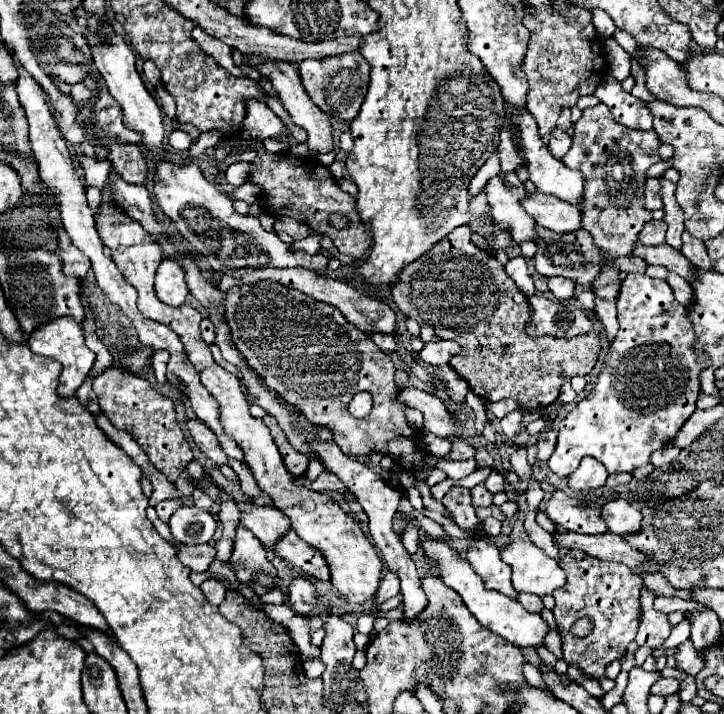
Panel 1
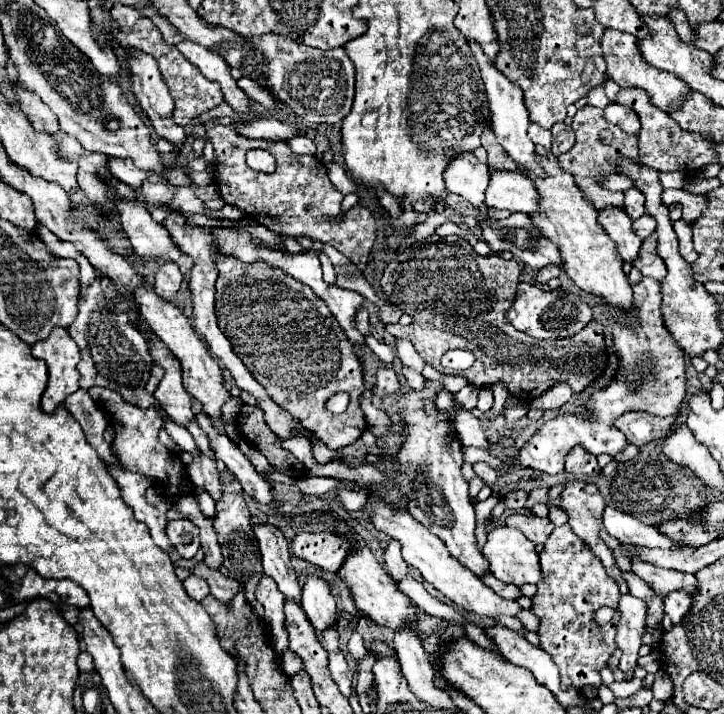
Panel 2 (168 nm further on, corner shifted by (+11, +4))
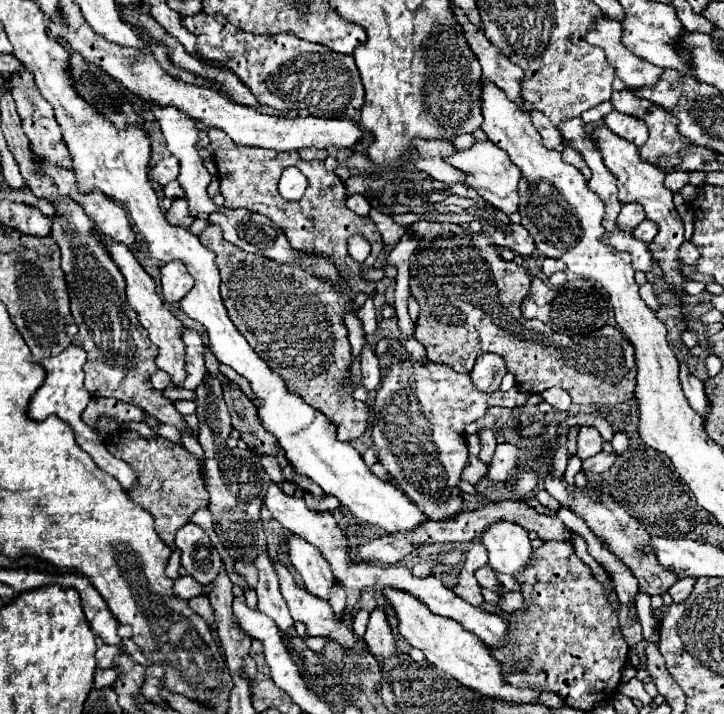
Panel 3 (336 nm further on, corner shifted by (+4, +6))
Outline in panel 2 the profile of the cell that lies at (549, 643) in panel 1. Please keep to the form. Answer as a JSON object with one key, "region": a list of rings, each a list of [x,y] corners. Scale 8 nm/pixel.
{"region":[[[523,609],[523,611],[521,611],[521,617],[519,617],[519,621],[523,623],[523,627],[525,627],[527,631],[533,631],[533,633],[537,633],[539,619],[537,619],[537,615],[535,615],[533,611],[527,611],[527,609]]]}

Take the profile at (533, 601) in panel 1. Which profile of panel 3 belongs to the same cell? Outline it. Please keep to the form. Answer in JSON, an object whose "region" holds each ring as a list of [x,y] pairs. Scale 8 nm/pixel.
{"region":[[[484,565],[476,571],[476,579],[478,579],[478,585],[480,587],[486,587],[486,589],[492,589],[492,591],[498,591],[500,589],[500,583],[496,579],[496,573],[492,571],[492,567]]]}

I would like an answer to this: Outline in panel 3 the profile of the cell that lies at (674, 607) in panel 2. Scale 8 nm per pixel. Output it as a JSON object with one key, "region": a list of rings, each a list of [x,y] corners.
{"region":[[[678,579],[678,581],[668,589],[668,593],[670,593],[670,597],[672,597],[676,603],[682,603],[682,601],[686,599],[686,595],[690,595],[692,587],[694,587],[694,579]]]}

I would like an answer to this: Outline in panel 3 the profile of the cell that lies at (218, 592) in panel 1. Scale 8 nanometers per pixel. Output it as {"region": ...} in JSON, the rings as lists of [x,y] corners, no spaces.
{"region":[[[190,575],[176,579],[172,589],[174,589],[174,595],[176,595],[176,597],[180,597],[180,599],[186,599],[186,601],[202,593],[202,587],[200,587],[200,583],[196,583],[196,581],[194,581]]]}

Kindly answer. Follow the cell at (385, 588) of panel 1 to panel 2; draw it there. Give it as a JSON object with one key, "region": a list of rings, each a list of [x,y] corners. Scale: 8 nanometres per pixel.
{"region":[[[391,539],[385,549],[385,569],[393,581],[401,581],[407,573],[407,563],[401,557],[401,543],[397,543],[397,539]]]}

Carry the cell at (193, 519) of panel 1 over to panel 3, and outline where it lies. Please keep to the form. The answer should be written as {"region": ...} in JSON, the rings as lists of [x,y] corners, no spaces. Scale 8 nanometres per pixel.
{"region":[[[188,523],[176,533],[176,547],[182,553],[180,565],[200,585],[210,585],[218,577],[222,559],[210,543],[210,537],[198,525]]]}

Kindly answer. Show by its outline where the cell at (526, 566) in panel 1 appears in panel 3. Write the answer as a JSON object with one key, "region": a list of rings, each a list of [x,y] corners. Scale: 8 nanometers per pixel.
{"region":[[[498,521],[490,525],[480,543],[488,551],[488,565],[498,573],[514,575],[522,571],[530,559],[532,545],[524,527],[508,521]]]}

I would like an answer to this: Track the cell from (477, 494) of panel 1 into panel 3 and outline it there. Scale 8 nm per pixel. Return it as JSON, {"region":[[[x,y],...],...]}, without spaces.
{"region":[[[470,455],[468,457],[468,465],[462,471],[462,479],[474,485],[474,483],[478,483],[484,477],[484,471],[486,471],[486,465],[480,461],[480,457]]]}

